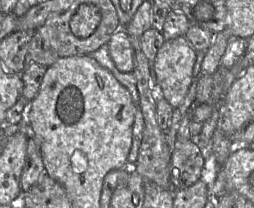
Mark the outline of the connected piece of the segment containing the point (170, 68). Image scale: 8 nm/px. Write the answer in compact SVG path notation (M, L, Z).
M186 36L165 41L157 52L154 62L156 82L173 108L183 102L189 90L195 62L196 50Z

